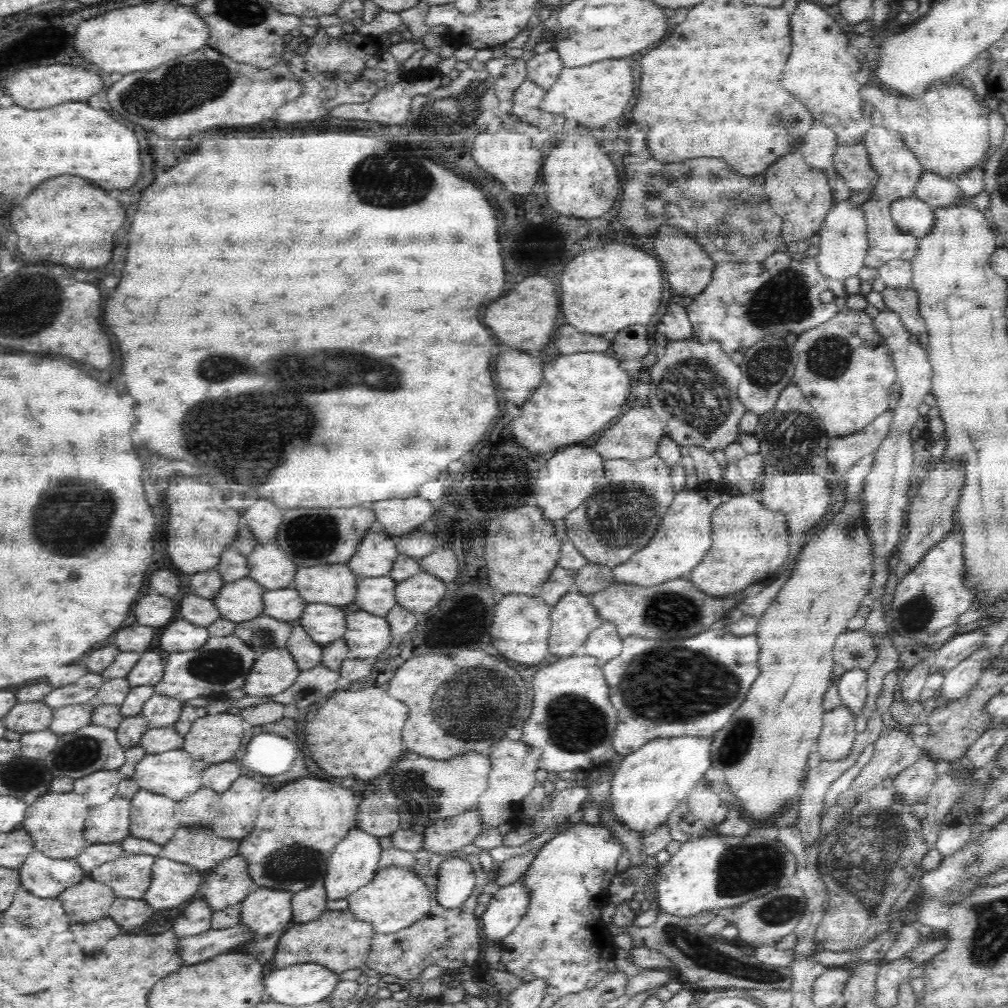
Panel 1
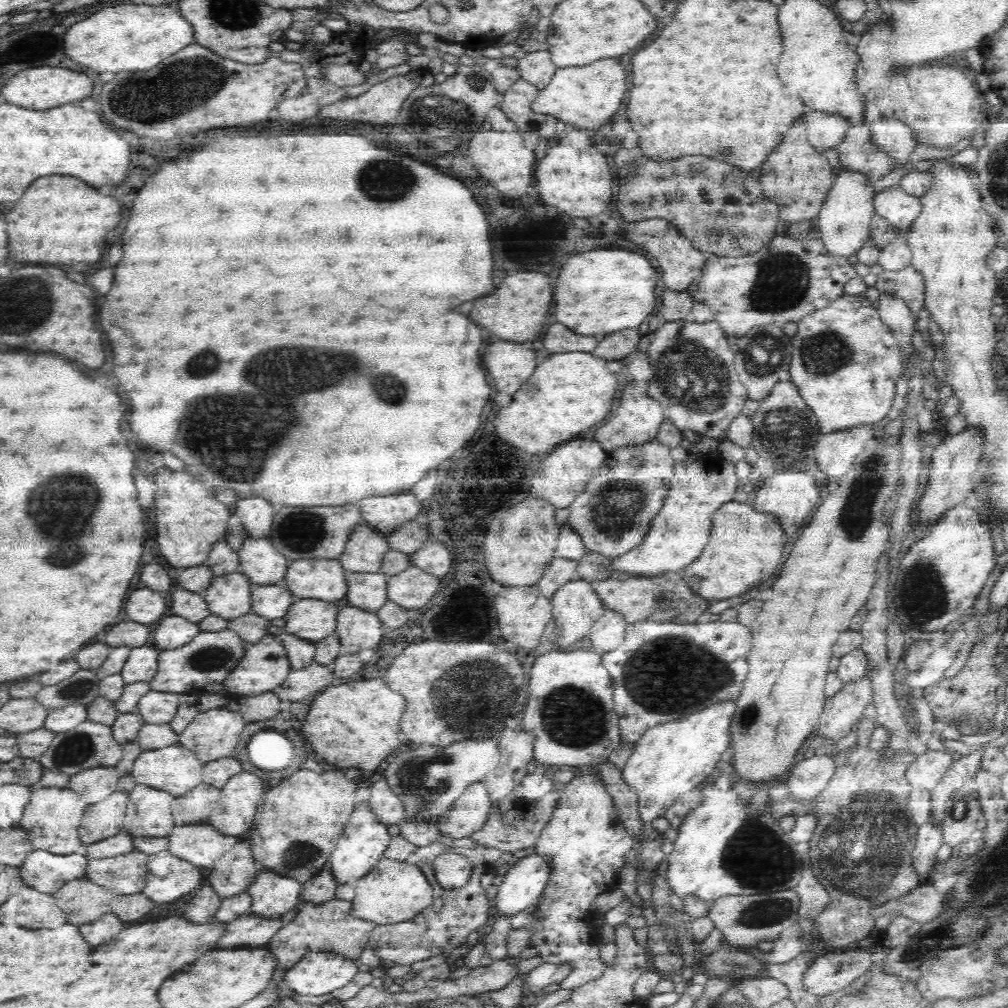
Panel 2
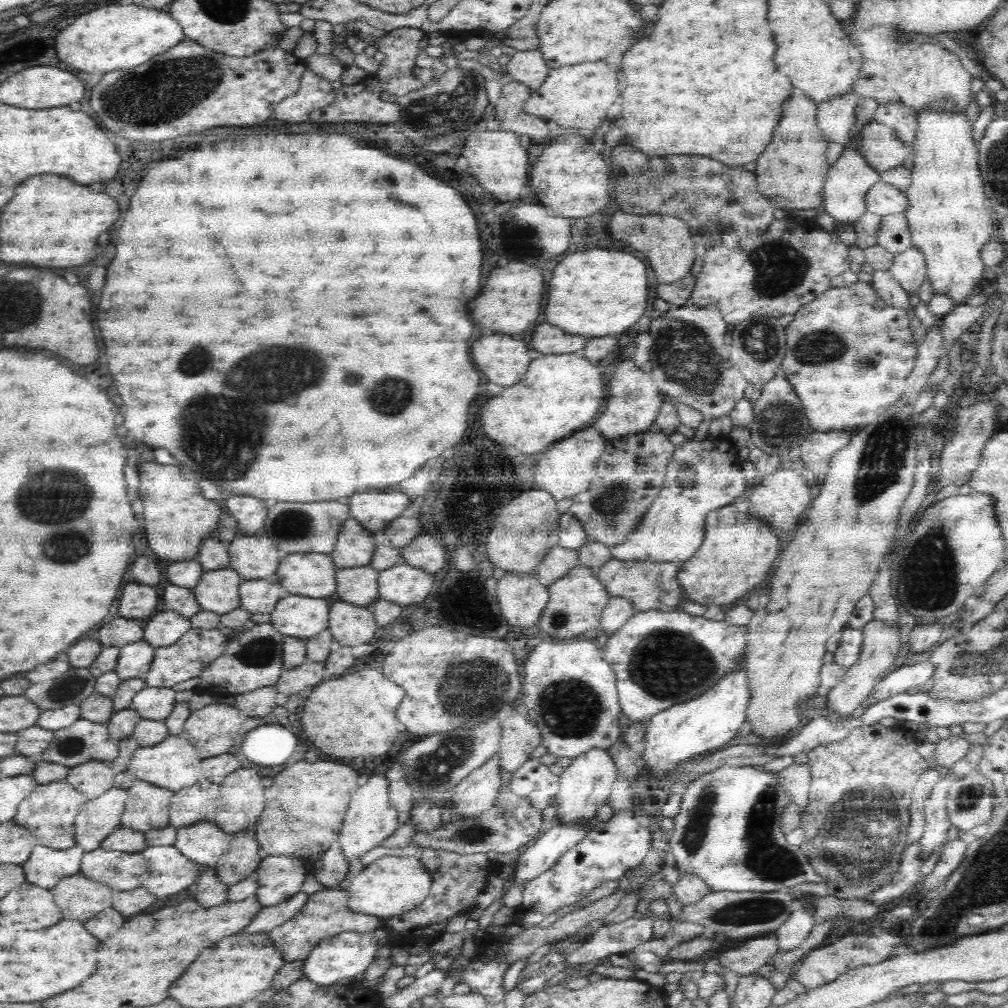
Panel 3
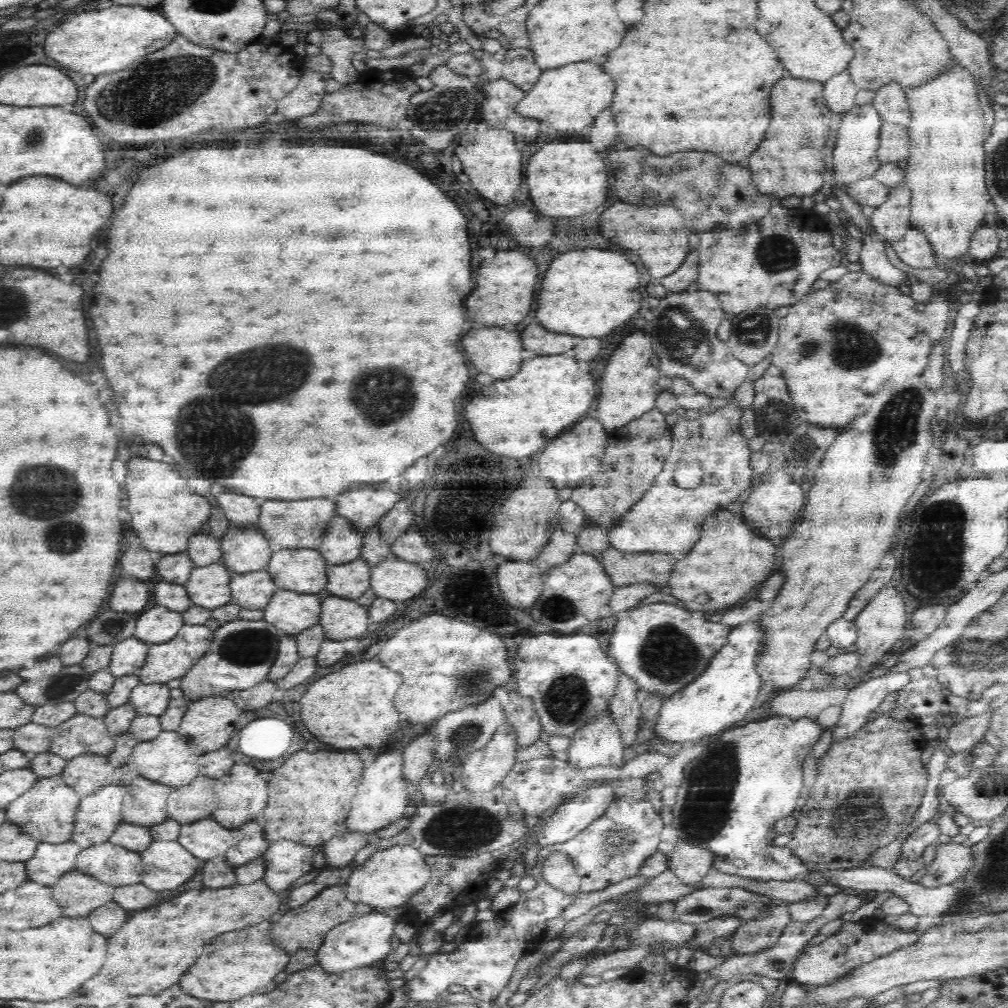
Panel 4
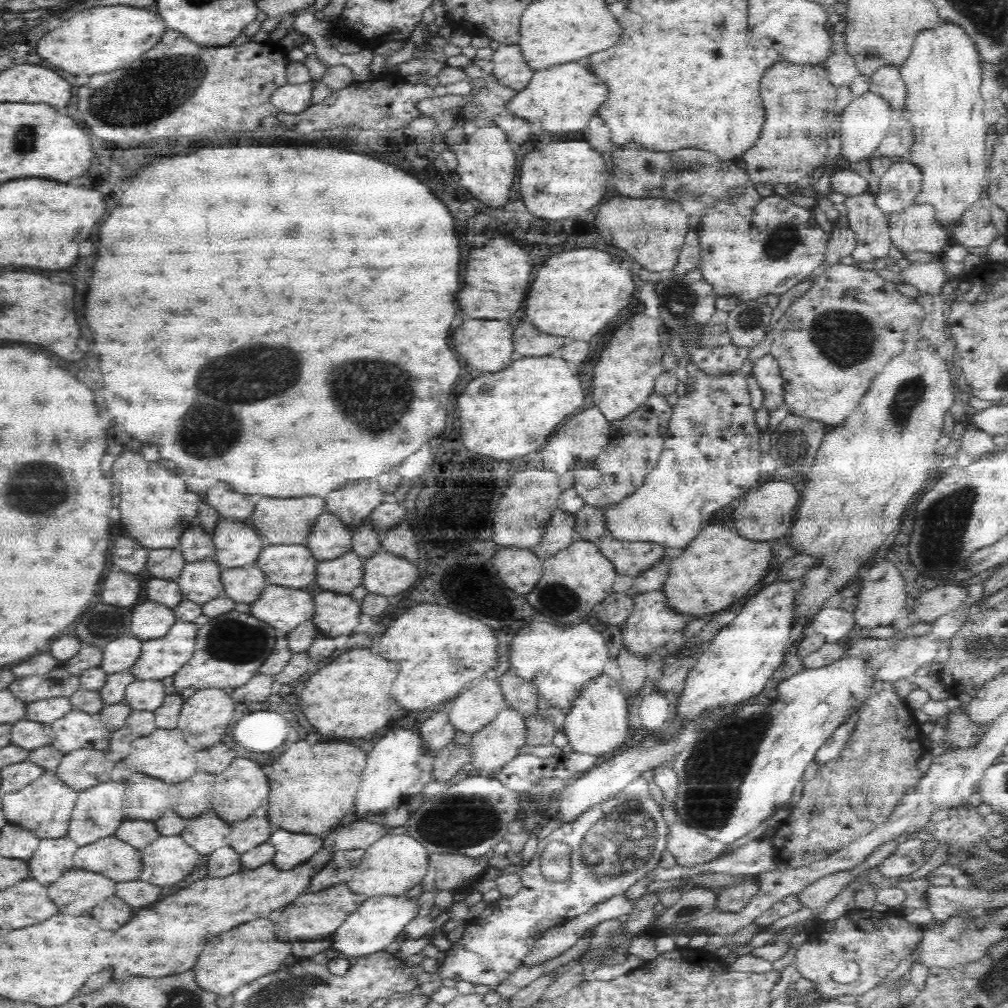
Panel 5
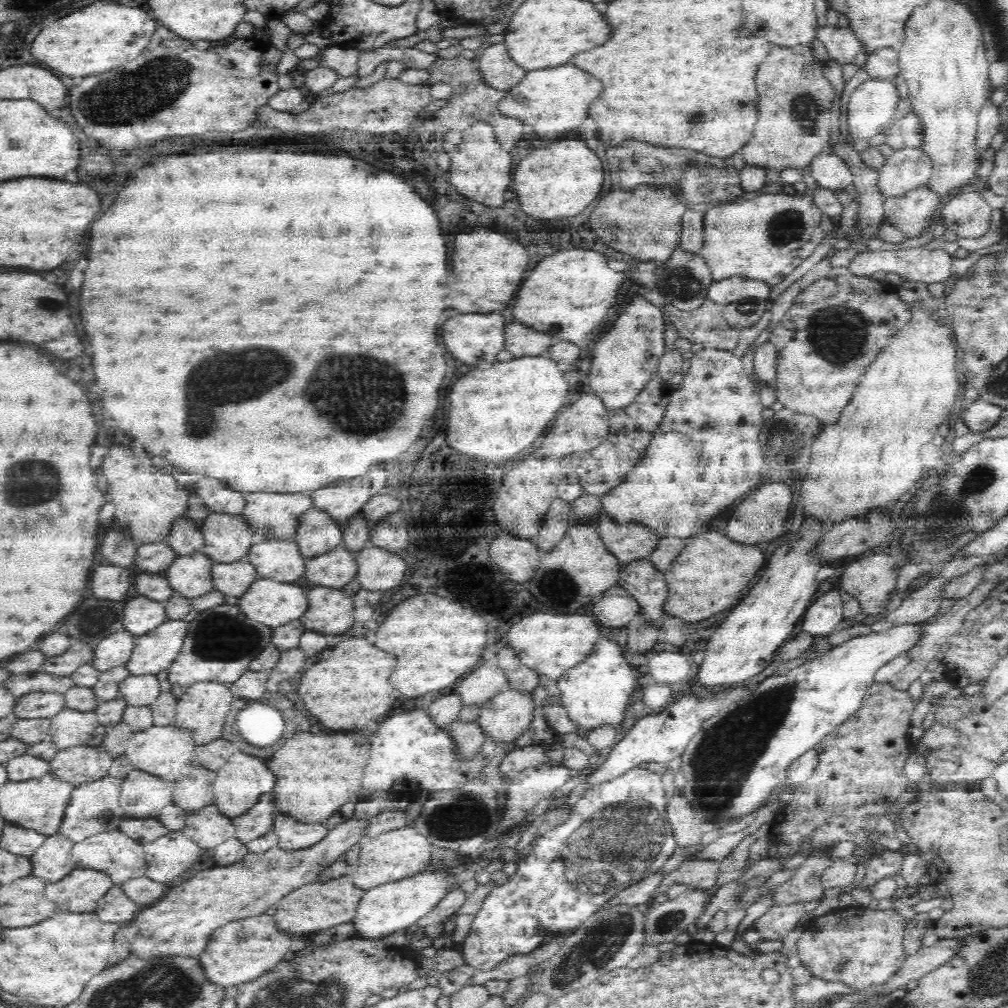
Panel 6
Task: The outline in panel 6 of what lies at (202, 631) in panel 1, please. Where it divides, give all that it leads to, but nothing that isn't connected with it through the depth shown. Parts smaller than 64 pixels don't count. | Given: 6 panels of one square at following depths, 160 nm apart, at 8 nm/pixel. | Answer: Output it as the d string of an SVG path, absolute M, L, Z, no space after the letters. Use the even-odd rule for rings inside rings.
M146 595L130 598L124 606L122 625L132 635L142 635L167 620L164 607Z

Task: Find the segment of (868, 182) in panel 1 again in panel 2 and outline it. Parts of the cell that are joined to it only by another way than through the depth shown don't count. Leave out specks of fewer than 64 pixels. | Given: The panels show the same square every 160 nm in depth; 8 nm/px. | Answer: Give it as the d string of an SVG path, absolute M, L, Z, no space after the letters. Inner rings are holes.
M854 125L846 133L845 139L836 146L839 152L840 163L843 168L861 170L866 172L874 180L881 179L886 174L898 167L898 160L889 152L886 152L872 138L870 126Z

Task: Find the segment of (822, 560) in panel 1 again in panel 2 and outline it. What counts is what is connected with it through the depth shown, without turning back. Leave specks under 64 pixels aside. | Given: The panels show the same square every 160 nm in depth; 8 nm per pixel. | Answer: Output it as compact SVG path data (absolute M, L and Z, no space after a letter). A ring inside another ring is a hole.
M886 420L878 425L876 436L867 442L866 448L856 456L852 466L838 480L838 488L816 506L810 524L802 530L800 542L792 546L788 560L784 562L782 572L772 586L772 598L764 602L756 620L749 624L752 635L747 656L749 670L736 698L738 710L733 718L732 730L732 744L736 746L734 756L738 758L736 772L742 779L755 781L759 785L774 783L770 782L770 778L781 780L786 770L796 762L795 752L819 724L818 718L827 698L824 686L833 656L832 646L840 632L848 631L853 616L867 601L876 581L880 580L878 562L882 554L885 554L889 542L891 506L901 483L903 457L900 435L887 440L880 436L881 431L889 424L889 420Z

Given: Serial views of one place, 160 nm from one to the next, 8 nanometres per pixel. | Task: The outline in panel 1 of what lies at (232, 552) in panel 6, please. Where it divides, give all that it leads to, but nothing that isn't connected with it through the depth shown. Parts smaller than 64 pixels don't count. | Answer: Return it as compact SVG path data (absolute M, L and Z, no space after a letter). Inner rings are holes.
M276 542L258 543L246 557L248 576L265 589L292 586L296 565Z

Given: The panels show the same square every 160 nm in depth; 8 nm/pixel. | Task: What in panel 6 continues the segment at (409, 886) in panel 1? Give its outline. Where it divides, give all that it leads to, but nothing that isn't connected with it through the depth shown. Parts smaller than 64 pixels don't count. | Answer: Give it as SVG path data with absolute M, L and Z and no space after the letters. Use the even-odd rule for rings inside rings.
M412 824L376 837L367 837L361 844L356 871L351 875L358 888L370 889L382 883L396 881L426 869L431 862L433 845L428 837L420 834Z

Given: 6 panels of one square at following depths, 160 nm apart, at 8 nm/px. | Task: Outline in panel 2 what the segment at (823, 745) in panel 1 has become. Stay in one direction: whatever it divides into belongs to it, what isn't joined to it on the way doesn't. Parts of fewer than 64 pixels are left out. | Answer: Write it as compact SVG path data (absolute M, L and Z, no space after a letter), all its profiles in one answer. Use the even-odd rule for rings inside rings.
M864 670L864 674L856 680L843 682L842 688L836 694L826 698L816 727L821 734L845 736L858 722L862 710L872 702L873 686L867 671L870 672Z

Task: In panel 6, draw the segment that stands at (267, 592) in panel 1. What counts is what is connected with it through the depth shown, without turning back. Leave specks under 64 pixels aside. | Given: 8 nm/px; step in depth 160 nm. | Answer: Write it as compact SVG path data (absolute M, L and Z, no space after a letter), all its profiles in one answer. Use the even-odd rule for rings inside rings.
M244 559L214 562L210 566L210 578L214 588L225 595L240 596L257 577L254 567Z

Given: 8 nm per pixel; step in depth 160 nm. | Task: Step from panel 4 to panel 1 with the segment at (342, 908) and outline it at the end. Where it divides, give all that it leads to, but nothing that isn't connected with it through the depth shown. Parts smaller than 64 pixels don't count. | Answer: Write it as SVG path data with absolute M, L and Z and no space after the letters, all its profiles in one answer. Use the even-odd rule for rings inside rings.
M349 909L326 910L314 920L291 923L278 940L272 964L283 969L305 961L322 962L328 969L343 973L367 961L374 933L372 923L356 919Z

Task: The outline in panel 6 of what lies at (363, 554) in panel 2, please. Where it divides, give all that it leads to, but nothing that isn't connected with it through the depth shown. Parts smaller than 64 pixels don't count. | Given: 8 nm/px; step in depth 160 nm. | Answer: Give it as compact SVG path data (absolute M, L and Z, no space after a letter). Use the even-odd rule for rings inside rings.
M319 508L304 510L292 536L299 553L306 559L318 556L342 543L342 526Z

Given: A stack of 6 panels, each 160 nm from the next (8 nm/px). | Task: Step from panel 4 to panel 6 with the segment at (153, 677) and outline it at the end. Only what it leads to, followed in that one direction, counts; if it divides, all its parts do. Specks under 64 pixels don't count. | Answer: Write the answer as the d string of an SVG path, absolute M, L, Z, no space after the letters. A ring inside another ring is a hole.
M167 619L149 632L136 635L133 640L132 654L125 667L134 676L157 675L172 664L172 660L176 658L176 654L182 648L186 634L186 622Z

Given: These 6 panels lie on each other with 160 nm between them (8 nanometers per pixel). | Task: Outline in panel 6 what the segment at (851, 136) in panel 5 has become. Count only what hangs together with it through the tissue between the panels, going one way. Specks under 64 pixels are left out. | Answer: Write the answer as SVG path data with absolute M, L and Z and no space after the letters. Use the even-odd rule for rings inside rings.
M870 78L854 89L848 102L848 130L852 137L872 138L893 120L900 93L895 81Z

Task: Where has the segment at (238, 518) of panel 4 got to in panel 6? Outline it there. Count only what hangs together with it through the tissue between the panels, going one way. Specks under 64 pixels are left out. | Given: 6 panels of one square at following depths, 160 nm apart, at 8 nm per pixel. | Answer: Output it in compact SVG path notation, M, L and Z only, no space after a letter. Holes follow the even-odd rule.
M202 477L196 482L196 493L210 512L241 514L244 508L244 494L225 487L220 479Z

